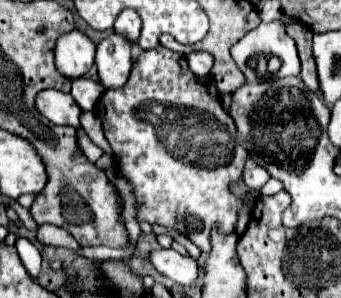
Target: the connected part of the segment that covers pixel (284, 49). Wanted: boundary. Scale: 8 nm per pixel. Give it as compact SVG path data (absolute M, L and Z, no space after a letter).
M281 22L259 24L255 30L247 32L231 48L231 56L239 70L247 76L247 82L257 82L257 68L251 64L257 56L277 56L283 60L279 78L299 76L299 56L293 38L281 28Z

